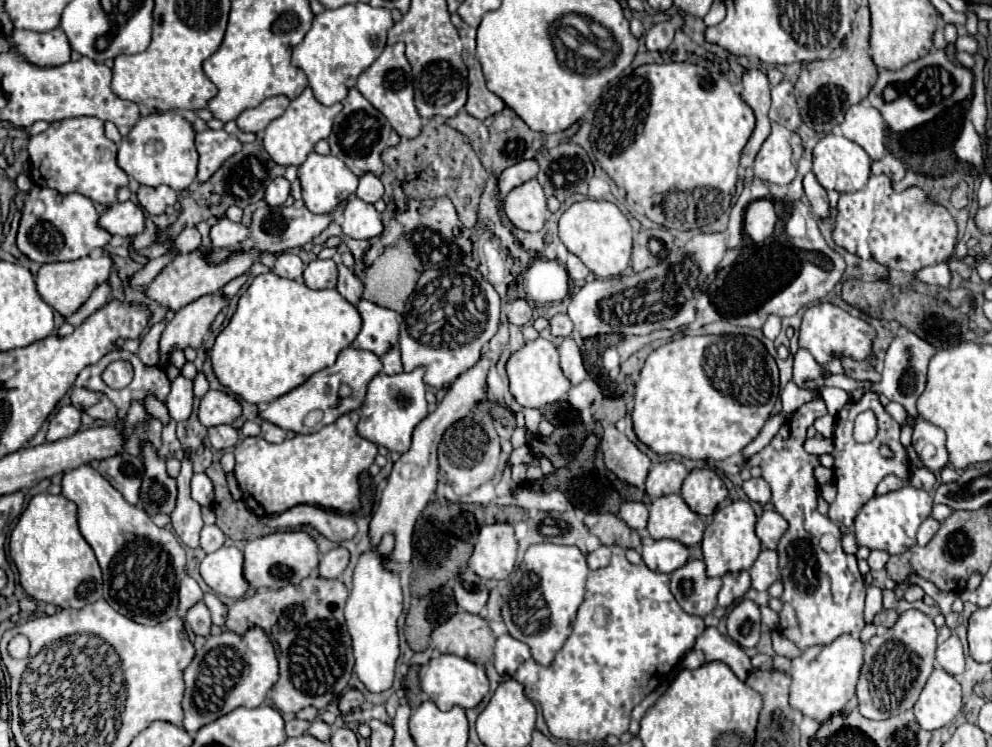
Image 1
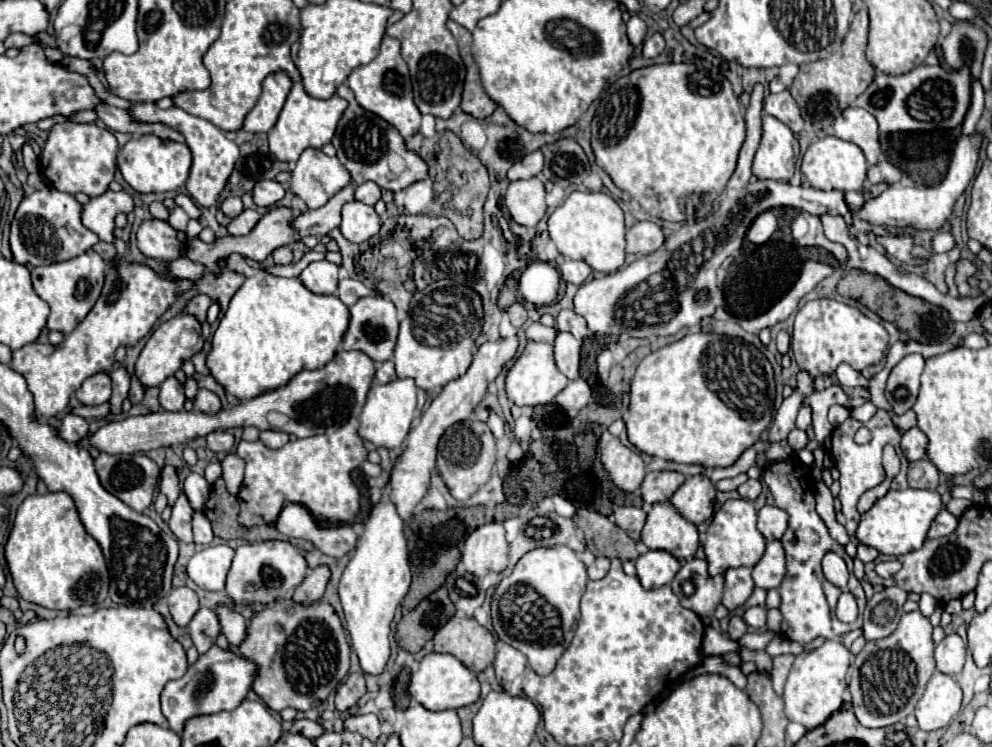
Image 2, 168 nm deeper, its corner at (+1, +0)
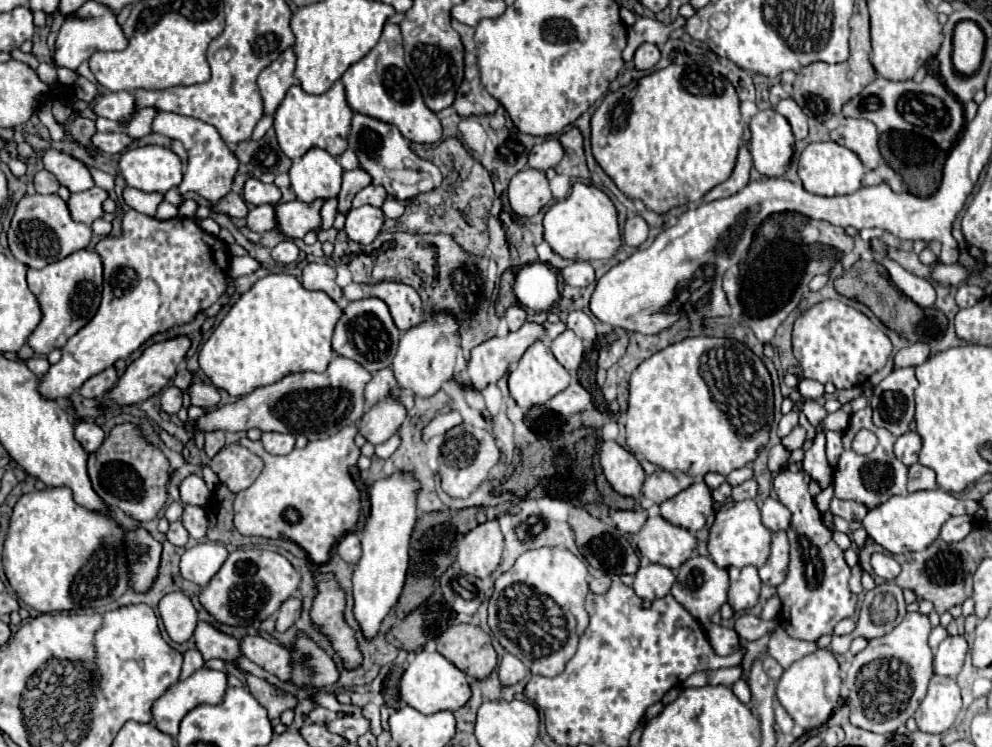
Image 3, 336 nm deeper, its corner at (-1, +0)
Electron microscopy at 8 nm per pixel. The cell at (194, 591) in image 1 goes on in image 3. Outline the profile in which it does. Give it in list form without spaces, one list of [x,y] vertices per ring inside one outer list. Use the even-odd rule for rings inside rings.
[[[170,592],[162,596],[162,600],[158,602],[158,610],[164,628],[174,642],[182,644],[194,634],[198,618],[188,596],[184,596],[182,592]]]

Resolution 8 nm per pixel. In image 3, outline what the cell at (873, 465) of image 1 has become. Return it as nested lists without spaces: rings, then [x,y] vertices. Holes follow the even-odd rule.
[[[864,408],[860,412],[856,412],[852,416],[852,424],[844,432],[844,454],[842,454],[840,462],[838,462],[838,466],[834,468],[834,496],[842,498],[842,500],[860,502],[868,510],[872,510],[872,508],[880,506],[882,502],[886,502],[892,496],[904,496],[904,494],[908,494],[906,492],[908,468],[900,460],[896,460],[896,456],[894,456],[894,442],[896,442],[896,438],[892,438],[892,434],[888,434],[888,430],[880,430],[880,428],[876,428],[872,424],[872,410]],[[862,428],[874,432],[876,438],[878,438],[876,448],[870,454],[866,454],[866,456],[860,456],[860,454],[856,454],[850,448],[856,432],[862,430]]]

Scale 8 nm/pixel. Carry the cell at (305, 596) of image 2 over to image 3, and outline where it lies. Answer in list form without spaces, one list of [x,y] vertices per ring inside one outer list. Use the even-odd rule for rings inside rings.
[[[292,596],[290,600],[286,600],[286,602],[280,606],[280,610],[278,610],[276,630],[278,630],[278,632],[288,630],[288,628],[300,618],[300,612],[302,612],[302,602],[300,602],[300,598]]]

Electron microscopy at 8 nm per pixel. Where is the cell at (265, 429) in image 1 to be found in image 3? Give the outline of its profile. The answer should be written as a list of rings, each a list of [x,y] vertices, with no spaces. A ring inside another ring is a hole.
[[[264,432],[262,434],[262,444],[264,444],[266,452],[276,454],[276,456],[284,456],[284,454],[292,452],[294,436],[292,434],[282,434],[282,432]]]

